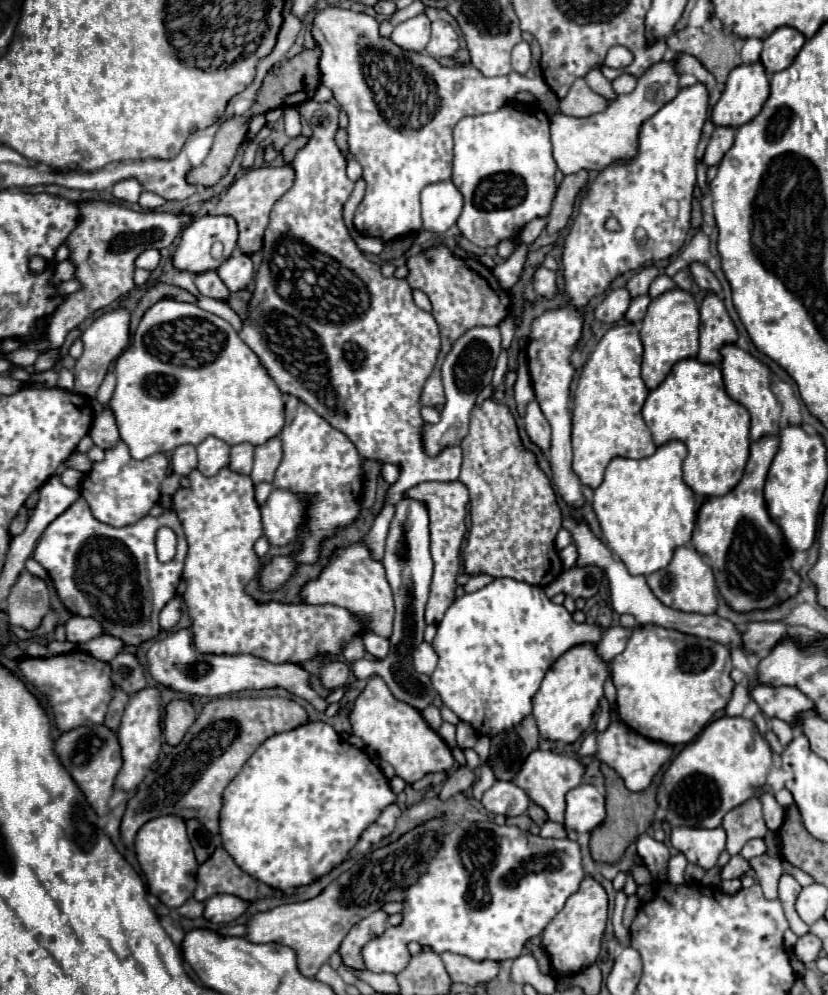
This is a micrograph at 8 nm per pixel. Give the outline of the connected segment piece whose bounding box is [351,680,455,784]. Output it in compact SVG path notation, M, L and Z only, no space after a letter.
M369 680L365 690L359 694L351 710L351 726L353 734L363 738L367 748L381 760L389 762L395 774L407 784L421 780L429 772L447 772L455 764L451 748L433 728L429 728L429 724L425 724L421 712L409 708L409 704L401 704L383 680Z

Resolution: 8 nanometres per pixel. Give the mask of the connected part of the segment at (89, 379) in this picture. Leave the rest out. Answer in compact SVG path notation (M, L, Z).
M117 308L117 310L109 310L105 314L101 314L91 326L87 326L87 330L81 334L81 342L83 342L83 354L77 360L73 372L75 372L75 392L95 398L99 384L103 382L109 364L119 358L119 354L127 348L129 344L129 310L127 308Z

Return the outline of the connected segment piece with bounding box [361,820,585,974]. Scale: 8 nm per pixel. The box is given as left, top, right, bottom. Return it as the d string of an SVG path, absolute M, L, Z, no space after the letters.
M491 820L475 822L467 828L455 826L443 836L441 844L437 846L437 856L429 862L425 874L421 874L417 884L409 886L409 892L405 892L401 924L389 926L381 936L369 940L369 944L365 944L361 950L365 968L371 972L399 974L411 960L407 950L409 942L429 946L437 954L461 954L475 962L503 962L517 958L525 942L539 936L543 928L561 912L565 900L577 892L583 876L585 870L581 864L579 844L569 838L541 838L517 826L499 826Z

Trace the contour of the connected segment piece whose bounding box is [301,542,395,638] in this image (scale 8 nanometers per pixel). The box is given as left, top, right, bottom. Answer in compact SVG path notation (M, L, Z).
M355 544L345 550L339 550L329 566L321 572L319 580L309 582L303 592L303 600L307 604L335 604L349 610L361 624L365 634L377 634L389 638L393 632L393 594L389 582L385 578L385 570L381 562L371 560L367 546Z

